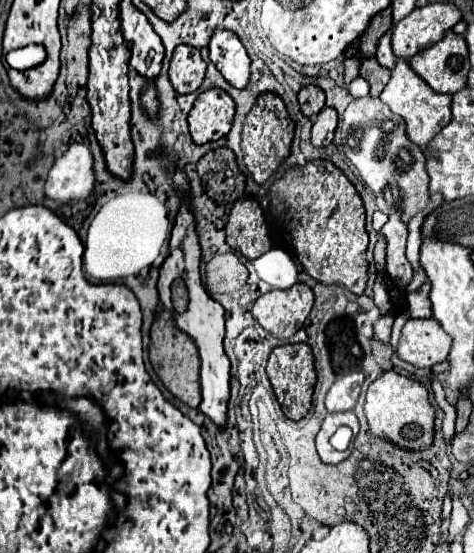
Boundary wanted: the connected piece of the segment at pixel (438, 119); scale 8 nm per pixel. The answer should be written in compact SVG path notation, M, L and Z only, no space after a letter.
M403 58L397 60L395 68L391 70L391 80L379 98L391 108L391 112L399 114L405 120L407 136L411 138L411 142L419 144L423 150L425 150L425 144L451 120L451 96L435 92L429 84L423 82L421 76L413 72L409 62Z

